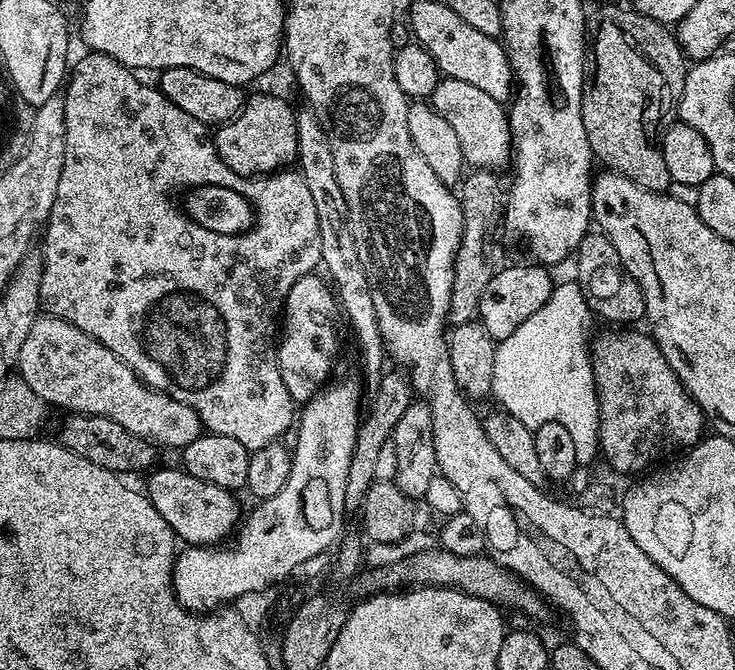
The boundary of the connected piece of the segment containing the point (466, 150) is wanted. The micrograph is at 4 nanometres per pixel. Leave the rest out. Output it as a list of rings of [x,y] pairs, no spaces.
[[[447,78],[441,79],[439,86],[430,97],[430,103],[454,131],[458,134],[458,142],[462,142],[462,154],[465,161],[473,169],[500,170],[509,163],[512,155],[512,135],[508,125],[508,114],[505,105],[499,100],[490,98],[478,86],[470,86],[470,82],[458,82]]]

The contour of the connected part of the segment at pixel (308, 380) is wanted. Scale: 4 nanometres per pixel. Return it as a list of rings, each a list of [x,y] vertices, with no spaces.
[[[320,274],[303,276],[286,298],[276,353],[282,382],[286,382],[286,390],[297,405],[307,404],[329,383],[333,375],[332,367],[335,366],[336,355],[340,352],[341,316],[336,293],[330,287],[329,281]]]

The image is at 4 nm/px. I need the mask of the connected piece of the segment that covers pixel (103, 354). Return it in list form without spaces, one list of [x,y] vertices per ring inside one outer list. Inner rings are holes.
[[[51,314],[37,316],[34,326],[30,326],[30,334],[26,334],[26,342],[22,342],[18,376],[26,386],[30,386],[30,390],[34,390],[34,394],[38,394],[45,405],[65,408],[63,411],[68,414],[80,412],[84,416],[105,416],[118,422],[118,426],[126,426],[126,430],[135,436],[150,440],[157,446],[165,444],[168,448],[183,450],[190,446],[190,442],[194,442],[194,438],[202,435],[200,416],[194,409],[170,398],[165,392],[149,388],[125,360],[114,354],[114,350],[90,338],[90,334],[78,330],[78,326]]]

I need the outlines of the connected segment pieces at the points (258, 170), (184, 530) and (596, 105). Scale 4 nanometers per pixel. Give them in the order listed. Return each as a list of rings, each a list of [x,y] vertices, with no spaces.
[[[252,96],[232,120],[214,132],[216,152],[239,176],[270,176],[289,167],[299,157],[296,112],[280,96]]]
[[[157,466],[147,473],[146,479],[149,502],[154,510],[158,510],[158,514],[162,514],[162,518],[166,518],[172,531],[185,545],[216,546],[227,541],[237,531],[242,511],[240,512],[240,504],[232,497],[235,495],[229,489],[214,486],[214,482],[202,482],[202,478],[194,478],[180,466]]]
[[[608,4],[587,17],[586,48],[590,55],[584,70],[582,126],[586,126],[593,157],[599,163],[601,160],[605,169],[630,178],[630,182],[646,190],[667,193],[673,183],[670,170],[666,170],[666,158],[662,158],[660,141],[664,139],[664,129],[677,115],[684,76],[689,70],[673,29],[649,16],[641,16],[631,7],[615,8]]]

